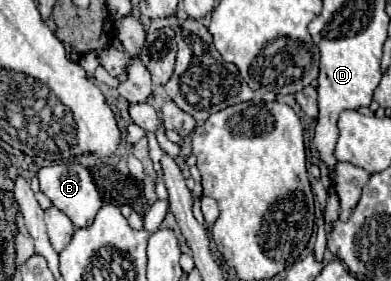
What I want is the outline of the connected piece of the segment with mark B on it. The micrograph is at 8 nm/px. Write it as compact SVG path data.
M72 161L62 163L62 165L42 167L38 171L38 179L40 179L40 191L46 193L46 197L52 201L52 205L56 209L62 209L62 213L66 213L66 217L70 217L70 221L76 229L92 225L98 209L102 207L102 201L100 201L98 189L86 167L80 167L78 163L72 163Z

